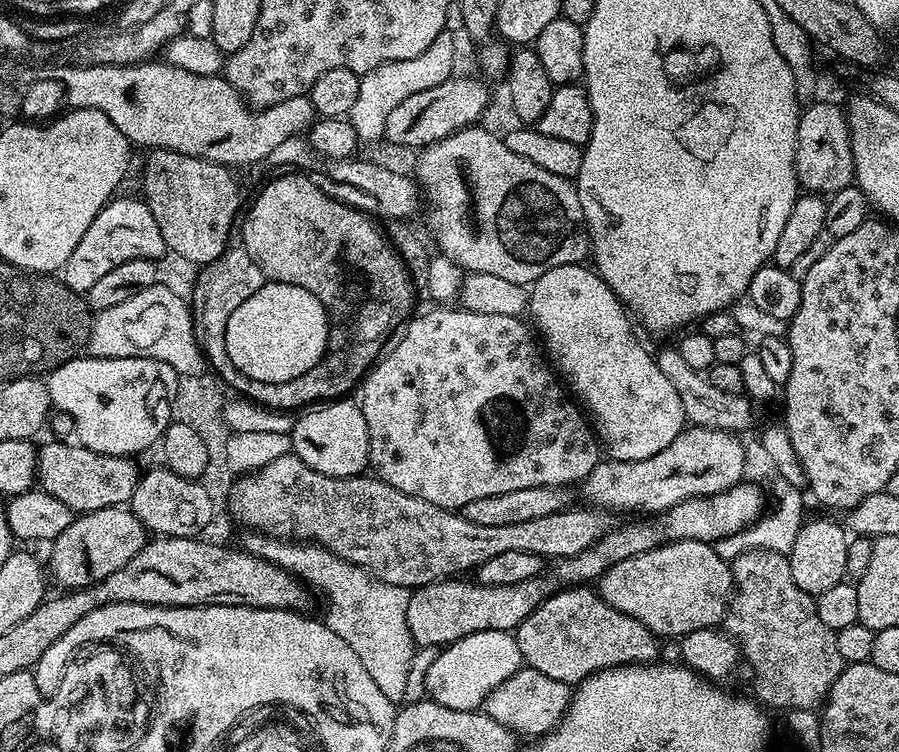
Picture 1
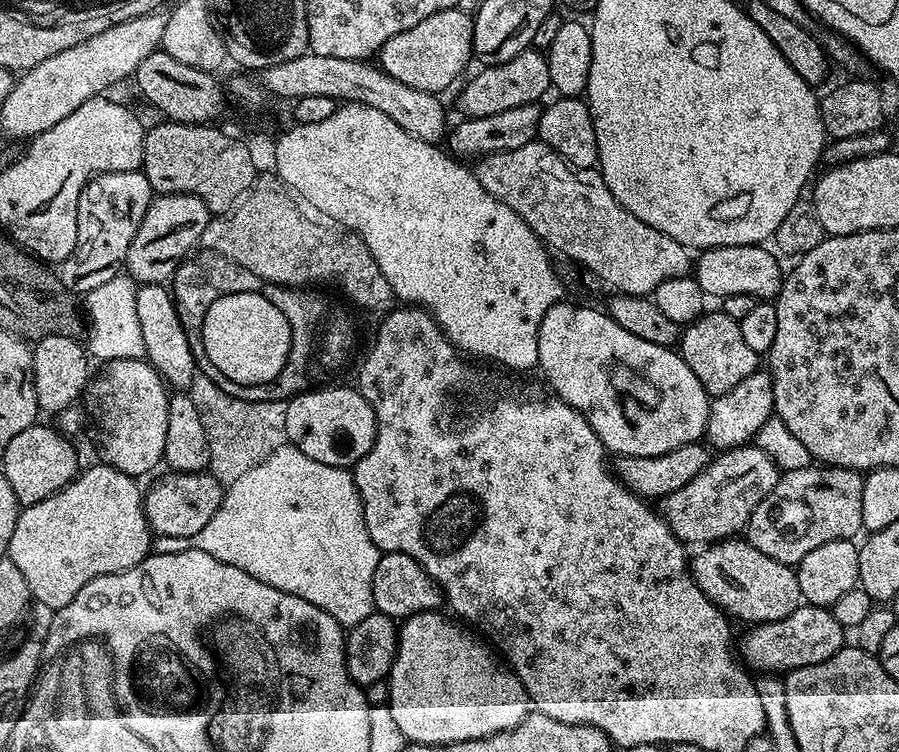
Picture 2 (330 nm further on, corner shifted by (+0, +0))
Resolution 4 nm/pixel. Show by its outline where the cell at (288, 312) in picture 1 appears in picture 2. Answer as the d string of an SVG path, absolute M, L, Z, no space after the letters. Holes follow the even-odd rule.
M260 290L225 292L206 310L202 342L210 362L236 385L268 383L277 378L286 364L291 344L290 323Z

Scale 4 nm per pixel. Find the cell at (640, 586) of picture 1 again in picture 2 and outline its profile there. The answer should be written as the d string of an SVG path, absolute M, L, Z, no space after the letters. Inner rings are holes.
M729 538L701 547L697 552L700 553L693 555L690 560L694 582L702 590L702 594L706 594L706 598L710 598L710 602L717 604L729 617L737 616L738 619L745 620L745 625L755 626L786 618L794 614L796 608L801 607L802 597L795 567L778 562L774 558L766 558L766 554L749 544L747 539Z

